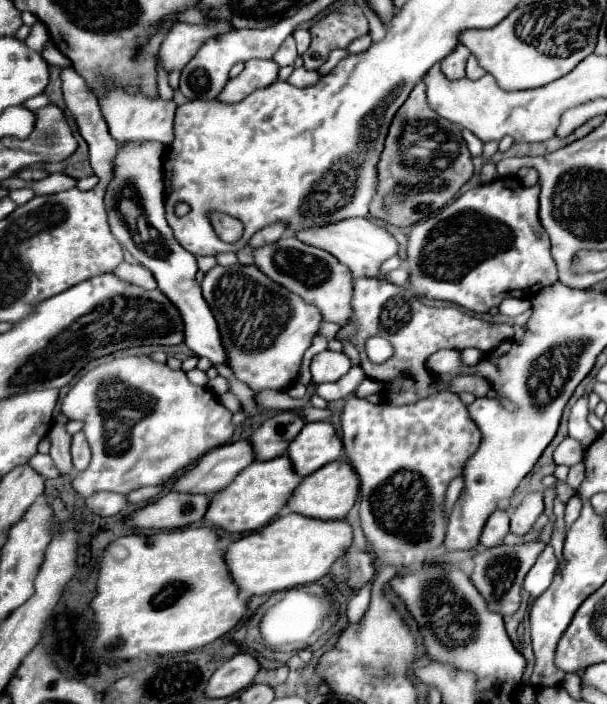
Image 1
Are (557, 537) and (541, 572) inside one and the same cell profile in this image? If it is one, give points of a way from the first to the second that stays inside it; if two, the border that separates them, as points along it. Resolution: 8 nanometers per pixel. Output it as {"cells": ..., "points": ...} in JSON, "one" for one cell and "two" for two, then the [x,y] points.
{"cells":"two","points":[[549,544],[553,547],[554,554],[558,560],[558,564]]}

